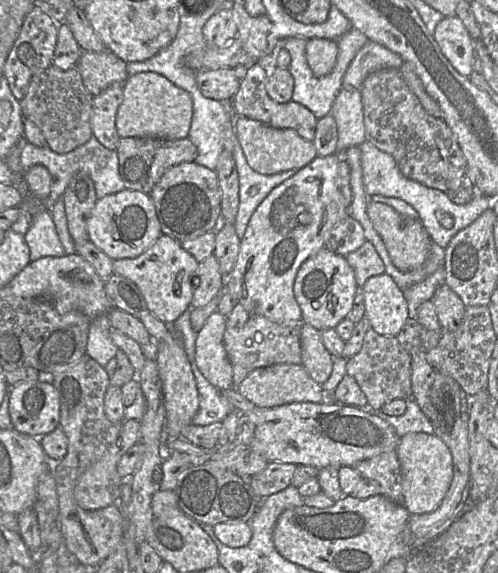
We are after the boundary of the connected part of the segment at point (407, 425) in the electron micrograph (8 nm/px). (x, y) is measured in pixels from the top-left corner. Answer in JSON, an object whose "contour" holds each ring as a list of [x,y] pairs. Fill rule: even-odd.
{"contour":[[[411,397],[405,401],[406,411],[401,416],[389,416],[382,413],[381,410],[374,413],[389,423],[399,437],[419,432],[434,434],[430,420],[425,416],[415,400]]]}

